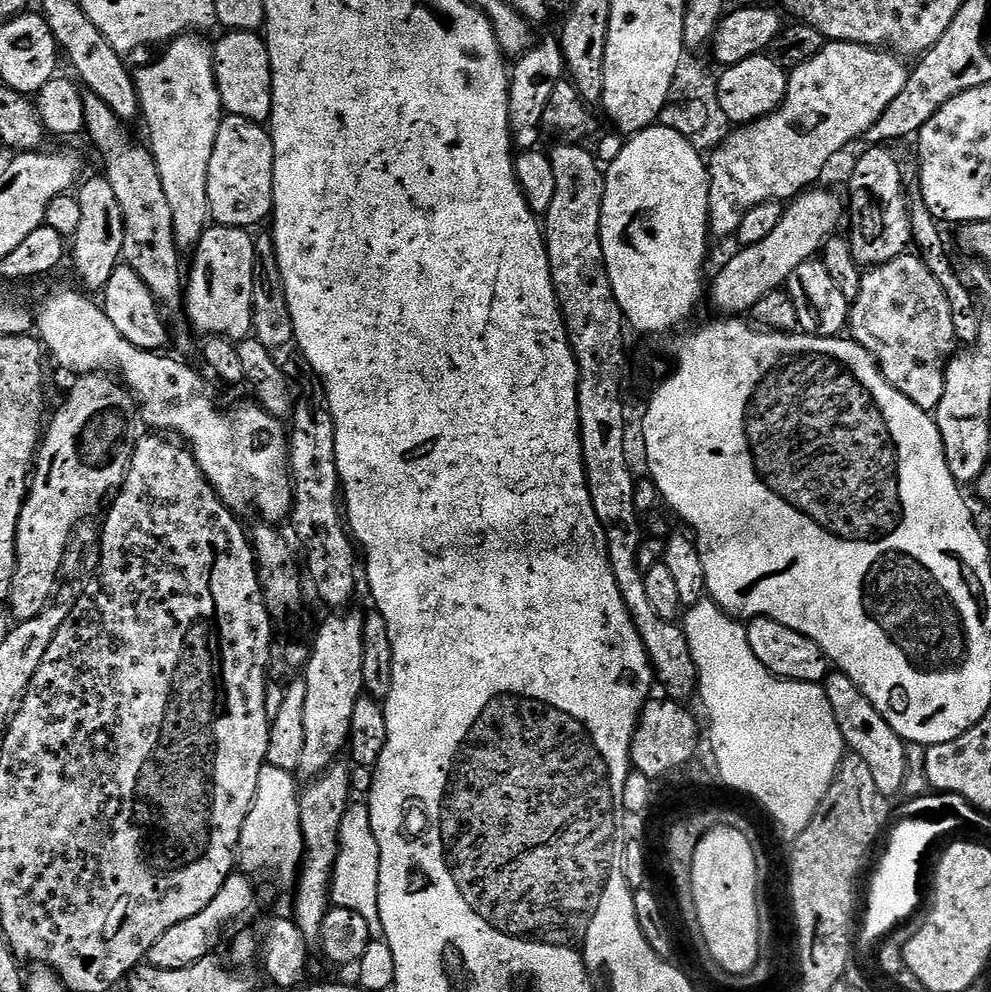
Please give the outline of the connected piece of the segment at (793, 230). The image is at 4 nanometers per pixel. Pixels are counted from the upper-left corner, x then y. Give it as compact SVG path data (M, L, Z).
M805 190L795 197L785 207L782 218L766 238L757 244L749 244L741 247L737 256L732 256L720 268L720 273L710 280L710 296L712 292L712 304L720 314L744 314L751 313L772 292L783 289L799 273L805 264L813 259L812 256L823 249L828 237L837 231L836 223L840 220L840 200L832 192L816 192L817 190Z

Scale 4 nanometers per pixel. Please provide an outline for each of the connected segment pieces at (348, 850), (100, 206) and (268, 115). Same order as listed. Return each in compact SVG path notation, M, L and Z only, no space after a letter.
M353 803L348 809L346 818L342 818L342 830L340 831L340 853L336 859L336 870L332 877L332 898L331 903L338 908L354 910L366 918L370 926L370 934L373 938L380 938L384 935L384 927L378 914L378 878L376 872L380 869L380 855L378 844L374 842L374 832L370 830L370 814L367 803Z
M100 175L86 180L78 188L82 222L78 222L78 230L70 240L70 260L76 263L76 276L81 284L79 287L85 293L100 294L106 282L110 282L110 274L114 274L124 254L124 215L114 194L114 186L110 186L108 179Z
M255 32L223 33L220 41L215 41L212 57L214 74L225 113L241 116L247 120L268 122L272 118L272 67L268 45L263 35Z

